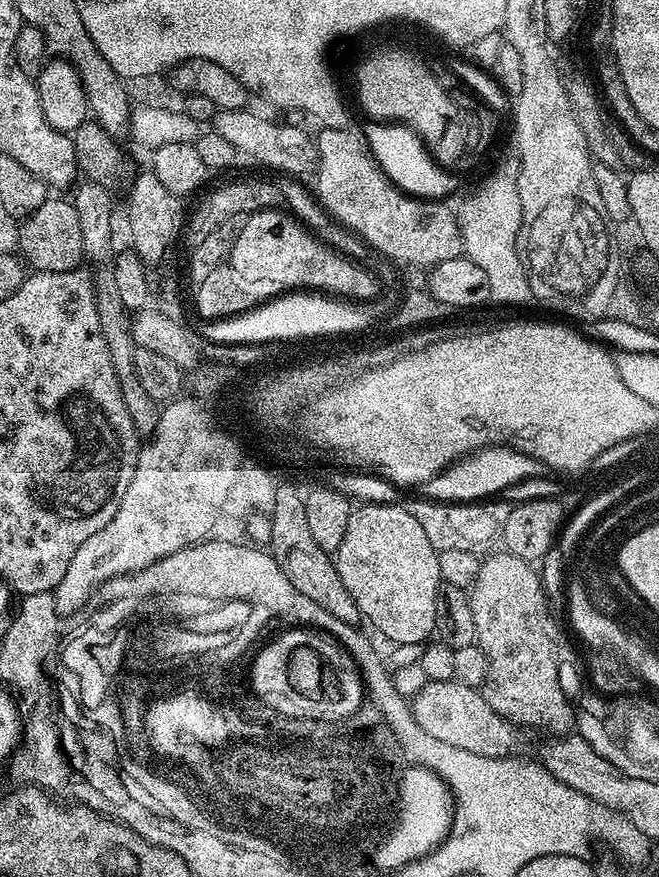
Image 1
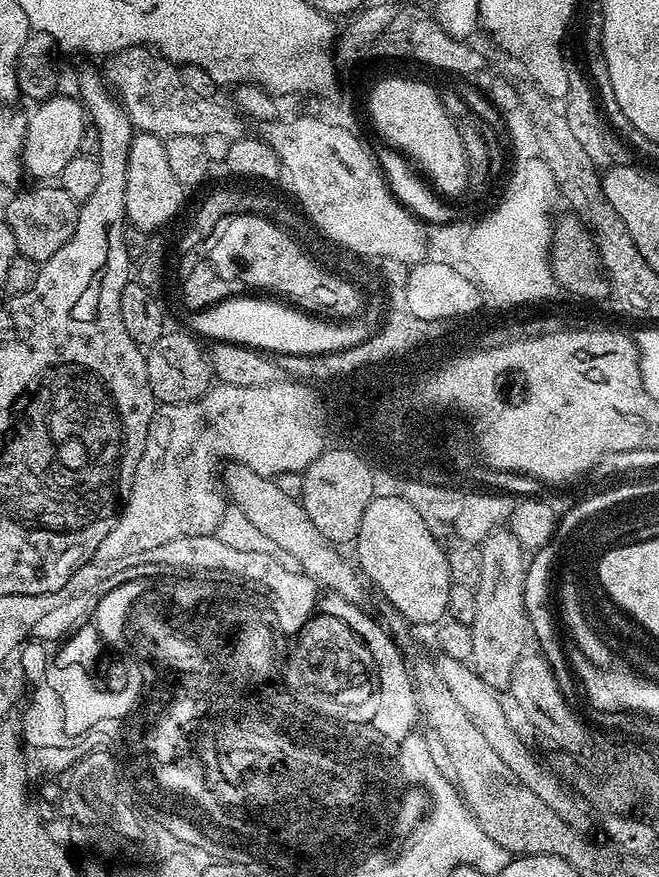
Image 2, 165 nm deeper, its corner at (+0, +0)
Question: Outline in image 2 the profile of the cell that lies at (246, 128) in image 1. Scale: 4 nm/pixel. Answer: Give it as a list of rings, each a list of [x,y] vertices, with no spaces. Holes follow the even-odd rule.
[[[147,46],[127,48],[107,57],[102,75],[108,81],[121,106],[126,110],[133,129],[167,138],[190,134],[201,140],[206,134],[223,134],[227,140],[241,140],[246,135],[246,120],[235,107],[227,108],[216,98],[198,98],[182,87],[178,67]]]

